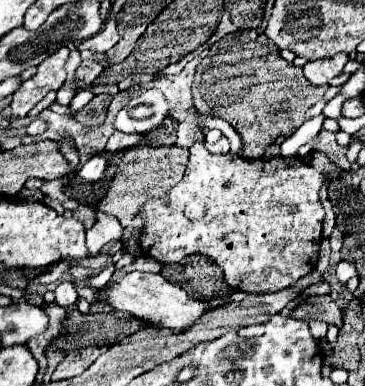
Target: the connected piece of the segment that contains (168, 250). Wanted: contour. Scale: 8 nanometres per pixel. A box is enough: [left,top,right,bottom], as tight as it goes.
[140,143,326,293]

